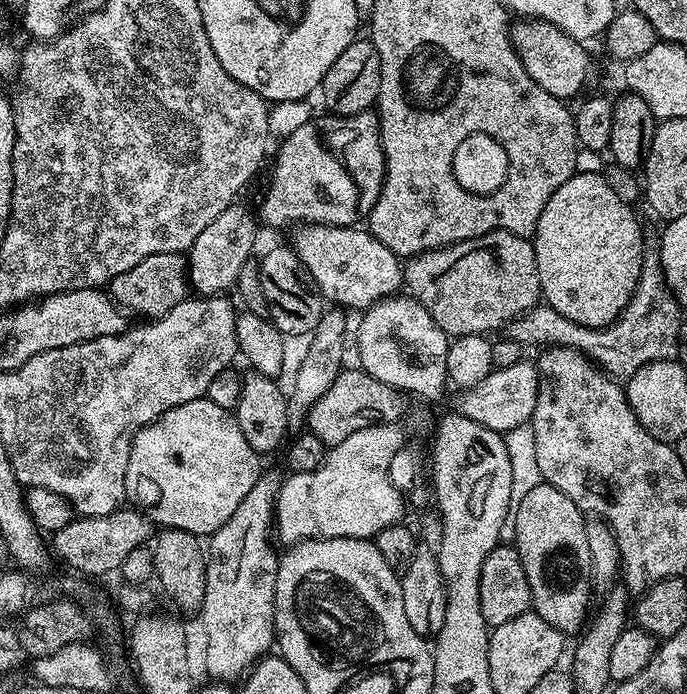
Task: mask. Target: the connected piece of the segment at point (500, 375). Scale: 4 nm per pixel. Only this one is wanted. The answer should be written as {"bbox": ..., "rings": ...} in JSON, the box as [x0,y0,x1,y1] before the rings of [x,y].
{"bbox":[459,362,540,433],"rings":[[[521,362],[505,368],[497,368],[489,372],[484,380],[478,381],[463,393],[460,400],[459,415],[470,418],[482,426],[498,433],[514,430],[514,426],[522,426],[531,421],[534,406],[538,398],[540,373],[535,363]]]}

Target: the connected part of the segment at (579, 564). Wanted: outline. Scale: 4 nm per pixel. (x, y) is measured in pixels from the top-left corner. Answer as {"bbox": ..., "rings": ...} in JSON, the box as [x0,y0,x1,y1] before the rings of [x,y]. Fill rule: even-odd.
{"bbox":[514,482,594,633],"rings":[[[542,482],[522,498],[519,508],[515,509],[514,520],[515,516],[514,546],[522,558],[526,582],[530,582],[531,611],[562,633],[579,633],[589,619],[588,603],[594,598],[590,547],[584,533],[585,513],[570,502],[562,490]]]}

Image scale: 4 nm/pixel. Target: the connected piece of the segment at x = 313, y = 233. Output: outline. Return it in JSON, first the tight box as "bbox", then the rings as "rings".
{"bbox":[290,224,402,310],"rings":[[[304,224],[295,229],[296,237],[290,241],[296,256],[302,262],[304,272],[310,277],[315,291],[319,292],[325,301],[333,300],[333,305],[341,309],[357,308],[363,310],[386,296],[399,293],[402,288],[402,260],[395,252],[391,252],[371,232],[360,226],[339,228],[333,224]]]}

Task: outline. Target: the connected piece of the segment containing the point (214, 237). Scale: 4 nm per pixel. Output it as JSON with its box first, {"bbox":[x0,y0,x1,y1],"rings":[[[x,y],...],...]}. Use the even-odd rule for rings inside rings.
{"bbox":[186,202,256,297],"rings":[[[234,202],[198,238],[194,238],[192,247],[186,253],[188,262],[188,283],[191,291],[197,297],[219,296],[235,289],[238,274],[242,274],[242,266],[246,266],[248,260],[253,259],[252,247],[256,244],[255,215],[248,213],[248,208],[241,202]]]}

